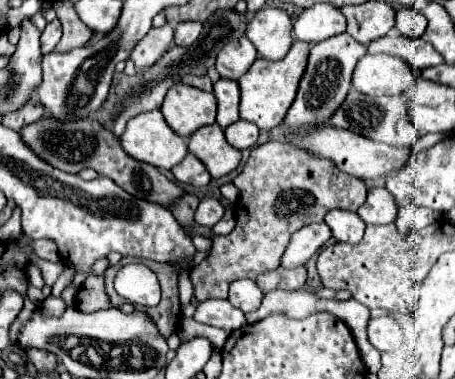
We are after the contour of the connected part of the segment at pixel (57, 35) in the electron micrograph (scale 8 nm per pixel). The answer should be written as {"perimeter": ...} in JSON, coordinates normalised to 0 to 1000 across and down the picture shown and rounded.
{"perimeter":[[[116,53],[116,58],[103,63],[99,79],[90,84],[90,137],[95,137],[95,142],[116,137],[130,106],[134,106],[134,69],[130,69],[130,53]]]}

